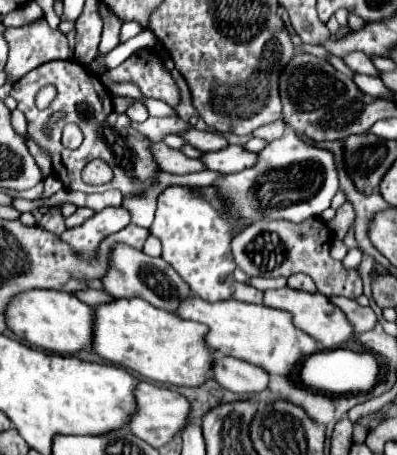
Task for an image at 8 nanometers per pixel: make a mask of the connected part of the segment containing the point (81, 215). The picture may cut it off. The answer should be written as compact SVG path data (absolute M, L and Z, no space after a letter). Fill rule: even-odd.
M80 207L80 209L76 209L76 213L72 213L72 215L66 219L66 227L68 227L68 229L70 229L70 227L78 227L78 225L82 225L86 219L90 219L92 215L94 215L92 209Z

